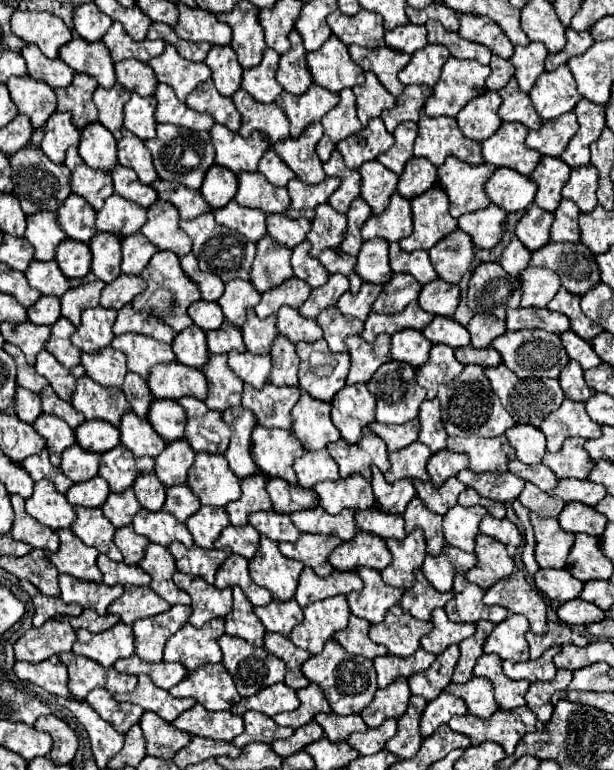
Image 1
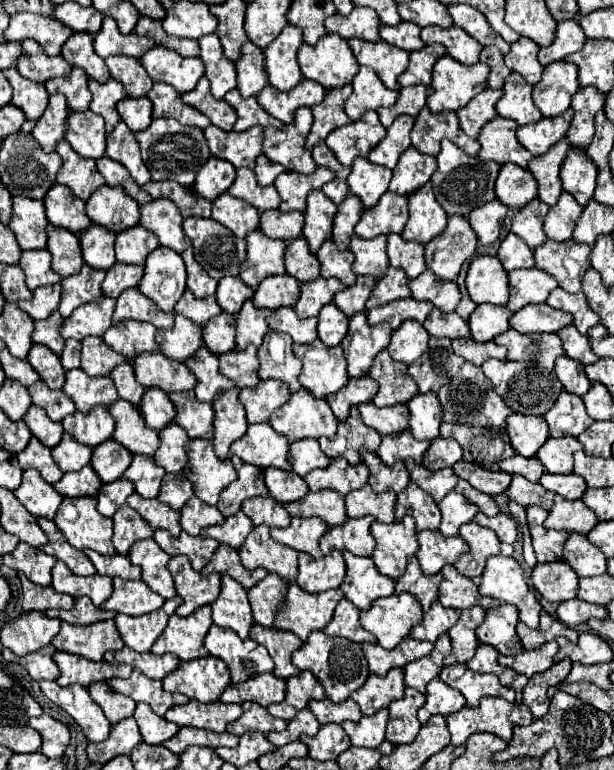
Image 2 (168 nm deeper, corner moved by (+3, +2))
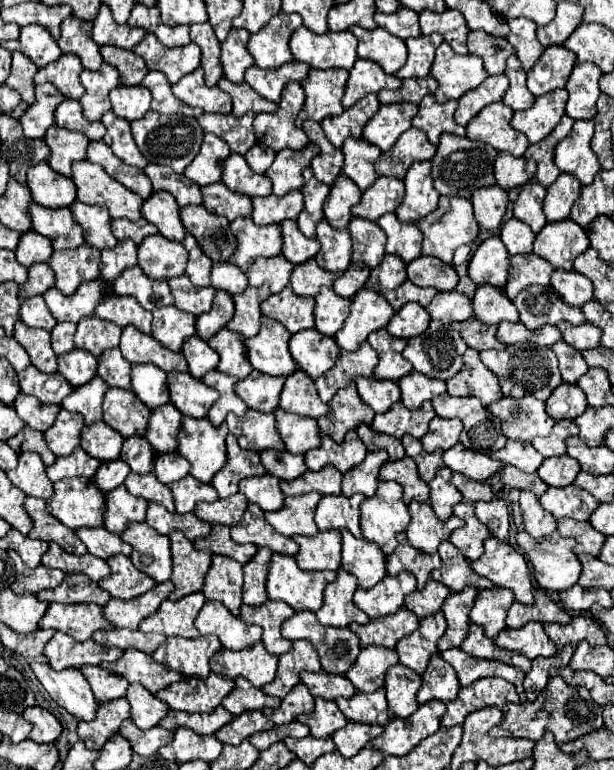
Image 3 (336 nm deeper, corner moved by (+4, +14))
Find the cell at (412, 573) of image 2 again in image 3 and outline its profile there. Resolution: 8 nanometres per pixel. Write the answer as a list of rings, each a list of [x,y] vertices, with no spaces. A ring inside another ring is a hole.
[[[397,534],[397,548],[391,556],[387,556],[387,574],[397,576],[401,572],[411,572],[417,578],[417,590],[423,590],[431,578],[431,572],[441,566],[441,558],[437,554],[419,554],[405,534]]]

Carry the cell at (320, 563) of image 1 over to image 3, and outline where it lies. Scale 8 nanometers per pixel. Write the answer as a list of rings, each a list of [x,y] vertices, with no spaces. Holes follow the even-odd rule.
[[[305,494],[303,498],[285,498],[285,506],[277,512],[265,512],[267,522],[283,536],[315,536],[319,530],[313,522],[315,506],[321,494]]]

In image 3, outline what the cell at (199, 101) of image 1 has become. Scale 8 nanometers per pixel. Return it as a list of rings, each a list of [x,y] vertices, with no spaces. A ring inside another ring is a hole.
[[[195,70],[187,74],[183,80],[173,84],[173,94],[183,100],[189,106],[199,106],[205,112],[221,112],[229,114],[231,112],[231,96],[225,94],[223,90],[207,88],[203,80],[203,70]]]

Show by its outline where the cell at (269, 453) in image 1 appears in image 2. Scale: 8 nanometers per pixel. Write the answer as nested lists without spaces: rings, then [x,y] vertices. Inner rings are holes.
[[[268,422],[266,424],[250,424],[246,434],[230,446],[230,454],[242,458],[248,464],[260,466],[260,468],[272,466],[272,468],[280,468],[280,470],[292,470],[290,462],[288,462],[288,438],[278,434]]]

